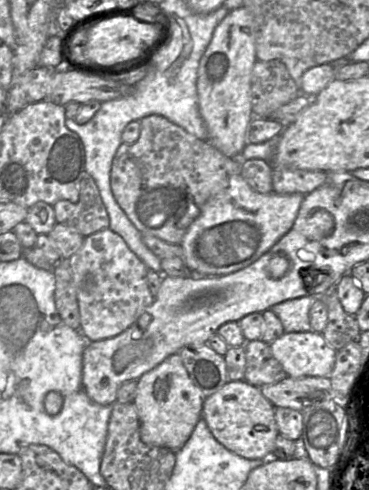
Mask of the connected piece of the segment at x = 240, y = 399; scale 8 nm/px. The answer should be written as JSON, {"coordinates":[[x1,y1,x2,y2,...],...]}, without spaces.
{"coordinates":[[228,381,219,391,204,399,202,418,215,439,229,451,246,459,272,457,275,439,279,434,275,406,261,393,260,388,246,381]]}

